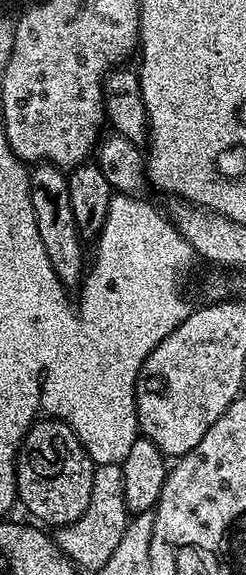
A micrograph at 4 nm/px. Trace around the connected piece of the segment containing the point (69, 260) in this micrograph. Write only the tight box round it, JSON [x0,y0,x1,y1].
[28,162,86,288]

